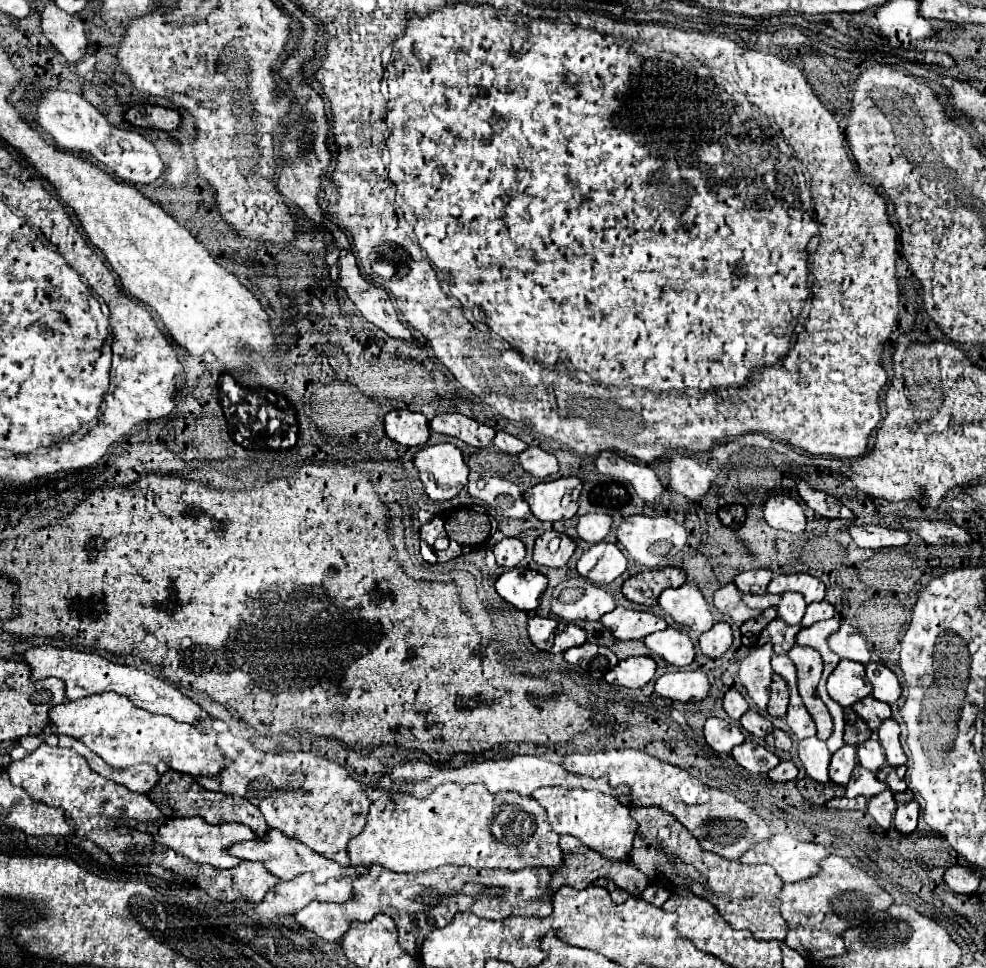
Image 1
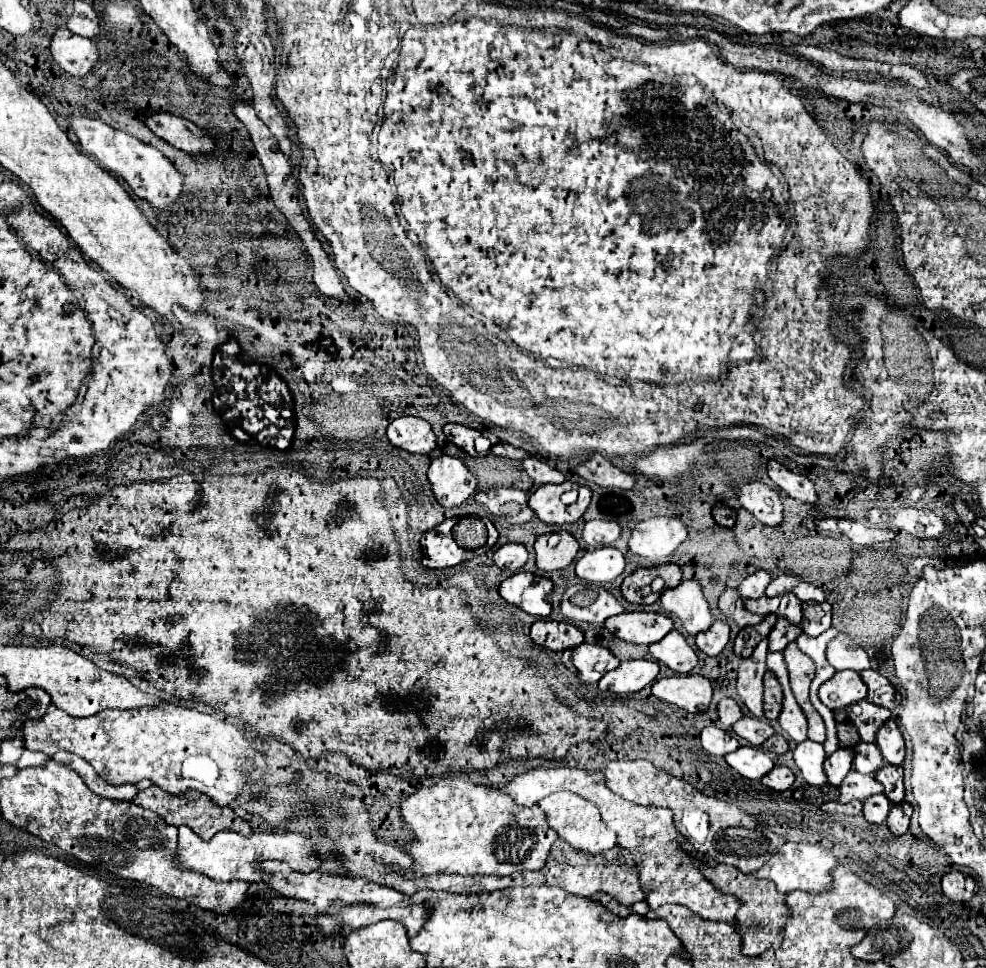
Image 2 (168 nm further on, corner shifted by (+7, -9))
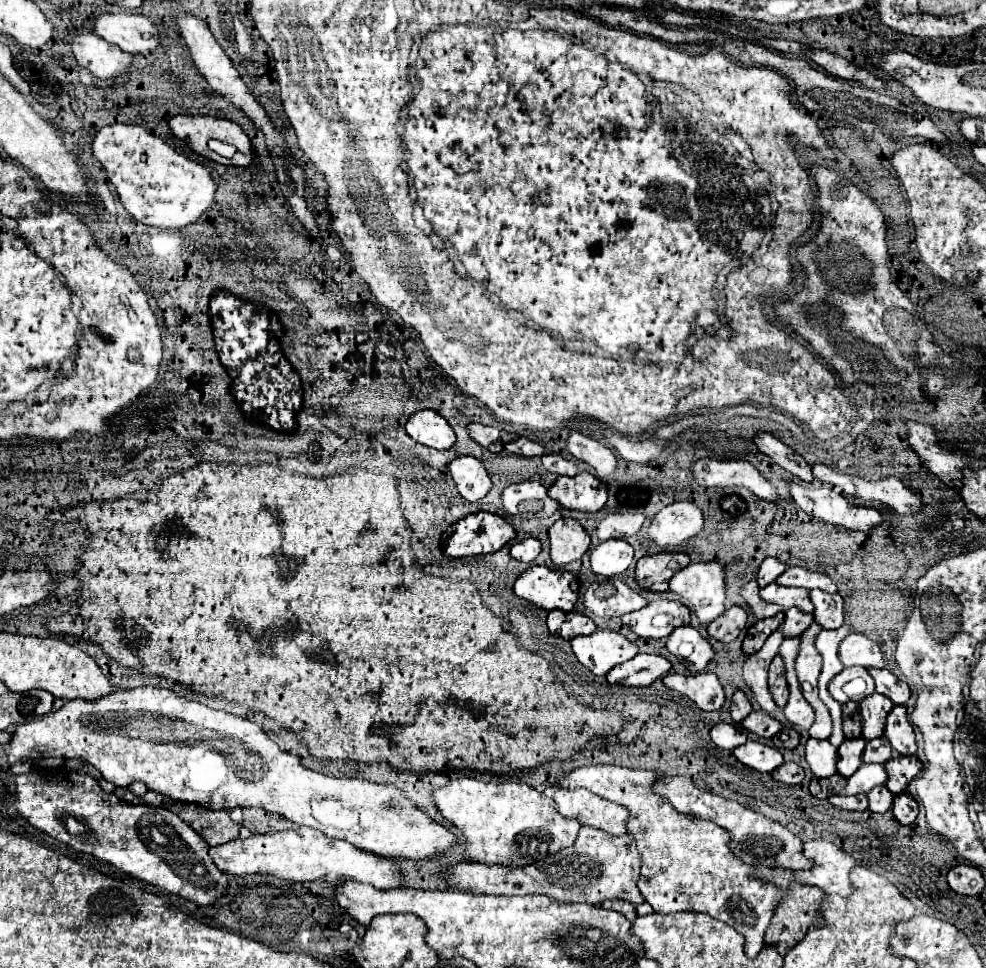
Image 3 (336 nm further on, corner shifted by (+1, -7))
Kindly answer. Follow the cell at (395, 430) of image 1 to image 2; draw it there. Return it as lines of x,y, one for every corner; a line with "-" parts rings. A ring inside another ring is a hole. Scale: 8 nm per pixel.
399,417
391,421
387,437
393,447
409,453
431,453
437,447
431,425
419,417

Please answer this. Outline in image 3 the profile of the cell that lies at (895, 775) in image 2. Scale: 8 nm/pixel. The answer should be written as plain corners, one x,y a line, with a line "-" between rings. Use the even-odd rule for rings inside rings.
899,755
899,757
893,757
885,763
885,769
887,769
887,775
889,775
889,781
887,781
887,787
891,793
901,793
907,789
909,781
921,771
923,763
919,761
917,755

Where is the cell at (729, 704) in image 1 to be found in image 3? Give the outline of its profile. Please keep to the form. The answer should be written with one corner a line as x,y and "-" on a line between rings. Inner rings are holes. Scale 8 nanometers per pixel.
735,691
733,701
731,701
731,717
735,723
741,723
749,713
753,711
747,695
743,691

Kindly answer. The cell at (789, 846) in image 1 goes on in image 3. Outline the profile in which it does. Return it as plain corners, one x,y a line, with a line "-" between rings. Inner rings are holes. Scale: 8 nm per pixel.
809,841
803,845
803,853
805,853
805,857
815,861
815,867
809,871
797,871
795,875
803,885
815,885
815,887
823,889
825,891
823,901
825,901
825,897
849,897
853,893
855,887
849,879
851,869
857,865
857,859
853,855
845,853
843,849
839,849
837,845
833,845
829,841

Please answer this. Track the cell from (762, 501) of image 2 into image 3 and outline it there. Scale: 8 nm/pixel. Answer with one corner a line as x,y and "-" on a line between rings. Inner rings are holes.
703,457
691,465
691,471
693,471
693,479
703,487
741,485
751,489
757,497
765,501
777,499
775,489
761,477
761,473
751,463
743,459
717,461
711,457

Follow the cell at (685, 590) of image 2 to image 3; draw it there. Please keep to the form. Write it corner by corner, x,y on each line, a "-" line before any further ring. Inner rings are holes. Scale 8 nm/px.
717,561
689,563
685,569
679,569
669,583
669,591
677,593
679,599
697,613
701,623
711,623
725,611
725,571

